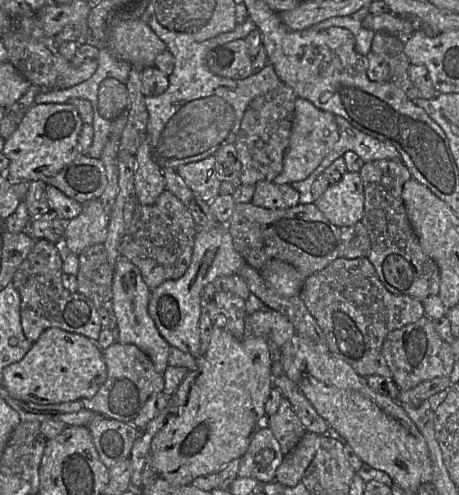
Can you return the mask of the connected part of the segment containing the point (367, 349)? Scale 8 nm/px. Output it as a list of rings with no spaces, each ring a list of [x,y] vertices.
[[[367,257],[337,258],[325,269],[307,277],[299,296],[322,329],[329,350],[364,378],[378,375],[393,379],[382,354],[383,342],[391,331],[425,315],[421,301],[389,292]]]

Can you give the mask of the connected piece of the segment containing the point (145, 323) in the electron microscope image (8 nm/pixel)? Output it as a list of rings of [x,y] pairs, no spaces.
[[[119,257],[114,267],[113,276],[113,310],[117,319],[118,342],[133,344],[148,355],[156,371],[164,376],[168,367],[170,345],[159,333],[148,312],[151,290],[145,284],[137,266],[125,257]]]

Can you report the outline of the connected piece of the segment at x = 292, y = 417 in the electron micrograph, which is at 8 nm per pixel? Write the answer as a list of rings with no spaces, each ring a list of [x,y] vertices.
[[[284,396],[277,412],[267,418],[267,426],[279,442],[284,456],[297,446],[307,431],[294,412],[289,400]]]

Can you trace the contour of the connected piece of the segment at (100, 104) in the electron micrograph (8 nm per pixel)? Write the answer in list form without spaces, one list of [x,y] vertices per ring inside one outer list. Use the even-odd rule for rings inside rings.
[[[115,78],[104,79],[98,88],[97,107],[99,114],[112,121],[128,107],[128,93],[125,84]]]

